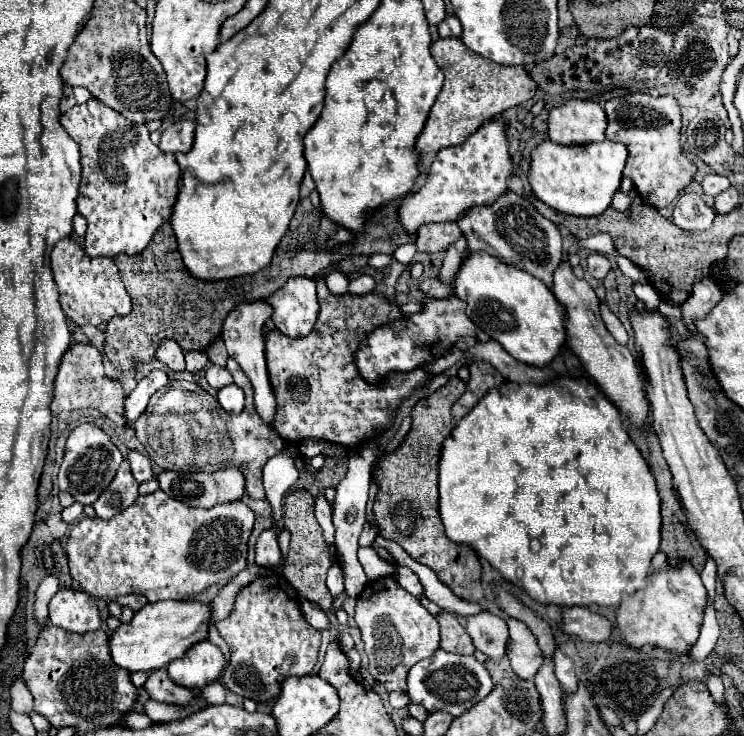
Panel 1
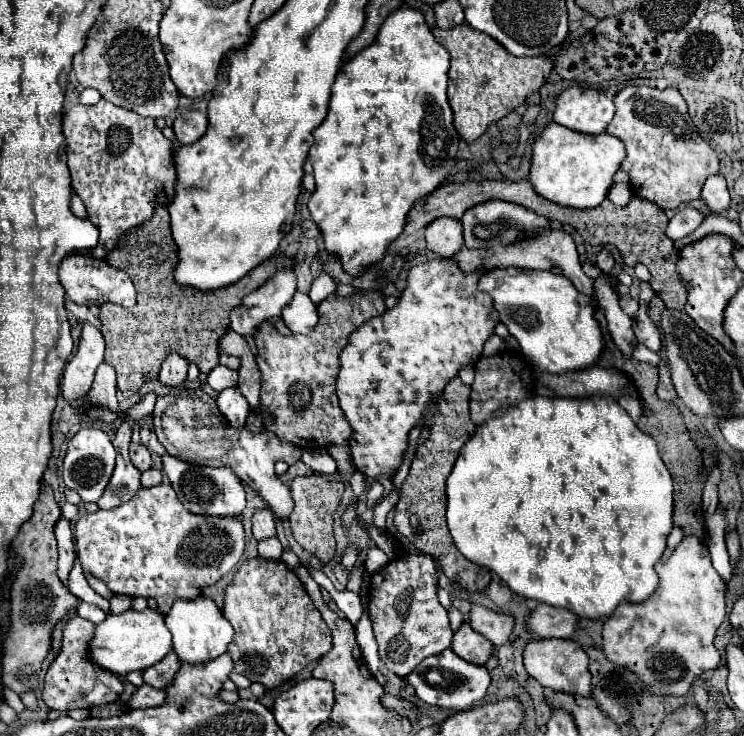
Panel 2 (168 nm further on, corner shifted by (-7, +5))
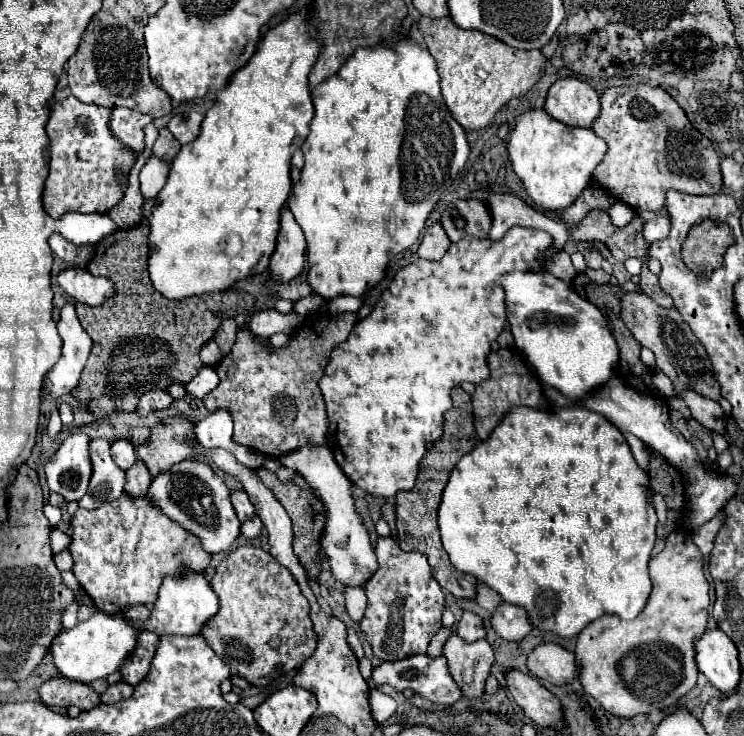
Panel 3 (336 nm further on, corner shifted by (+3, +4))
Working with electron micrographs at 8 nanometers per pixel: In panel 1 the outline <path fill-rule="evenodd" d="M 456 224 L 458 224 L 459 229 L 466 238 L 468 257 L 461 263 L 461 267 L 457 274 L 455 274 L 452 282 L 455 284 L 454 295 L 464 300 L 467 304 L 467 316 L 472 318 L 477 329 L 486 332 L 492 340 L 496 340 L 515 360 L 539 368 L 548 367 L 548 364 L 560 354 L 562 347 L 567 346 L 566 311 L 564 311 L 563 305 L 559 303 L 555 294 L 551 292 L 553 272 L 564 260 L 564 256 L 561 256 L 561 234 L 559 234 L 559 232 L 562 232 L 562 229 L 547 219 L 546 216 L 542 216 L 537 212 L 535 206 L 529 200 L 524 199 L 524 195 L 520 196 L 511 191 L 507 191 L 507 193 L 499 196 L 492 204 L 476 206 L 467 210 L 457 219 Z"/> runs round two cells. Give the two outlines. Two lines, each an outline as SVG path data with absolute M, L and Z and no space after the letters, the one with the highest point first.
M507 191L492 204L476 206L462 213L456 224L466 238L467 253L491 255L500 263L519 268L552 288L553 272L564 260L559 234L562 229L537 212L535 206L524 199L524 195Z
M468 253L452 282L455 284L454 295L466 302L467 316L472 318L477 329L496 340L515 360L539 368L548 367L562 347L567 346L566 311L552 290L535 276L519 268L508 267L486 253Z

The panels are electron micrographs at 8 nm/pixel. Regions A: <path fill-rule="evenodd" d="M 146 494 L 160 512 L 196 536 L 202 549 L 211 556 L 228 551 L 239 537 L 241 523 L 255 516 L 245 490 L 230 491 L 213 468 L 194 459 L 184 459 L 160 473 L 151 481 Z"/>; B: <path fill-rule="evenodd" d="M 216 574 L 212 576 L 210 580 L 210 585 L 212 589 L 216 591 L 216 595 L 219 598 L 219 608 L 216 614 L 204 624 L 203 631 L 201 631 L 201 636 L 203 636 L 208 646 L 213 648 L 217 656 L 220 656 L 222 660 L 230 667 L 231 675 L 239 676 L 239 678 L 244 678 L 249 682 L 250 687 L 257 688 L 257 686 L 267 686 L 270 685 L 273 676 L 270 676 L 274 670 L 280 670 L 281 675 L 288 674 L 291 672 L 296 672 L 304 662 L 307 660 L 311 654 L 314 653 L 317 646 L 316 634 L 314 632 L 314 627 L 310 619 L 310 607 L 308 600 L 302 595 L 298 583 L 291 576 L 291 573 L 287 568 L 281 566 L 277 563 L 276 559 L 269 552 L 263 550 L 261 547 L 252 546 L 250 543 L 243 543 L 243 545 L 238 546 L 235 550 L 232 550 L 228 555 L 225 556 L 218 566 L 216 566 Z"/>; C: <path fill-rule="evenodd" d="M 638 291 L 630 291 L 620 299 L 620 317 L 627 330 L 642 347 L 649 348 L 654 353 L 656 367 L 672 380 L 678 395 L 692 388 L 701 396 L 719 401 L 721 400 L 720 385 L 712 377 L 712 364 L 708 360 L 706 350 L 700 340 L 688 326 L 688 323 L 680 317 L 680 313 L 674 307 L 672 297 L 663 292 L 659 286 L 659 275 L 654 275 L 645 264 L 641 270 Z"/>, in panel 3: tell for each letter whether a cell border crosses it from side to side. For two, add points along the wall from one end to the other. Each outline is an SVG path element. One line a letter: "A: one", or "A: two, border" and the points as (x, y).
A: two, border (230, 491), (229, 500), (240, 523)
B: one
C: two, border (639, 289), (660, 305), (668, 308), (672, 307)

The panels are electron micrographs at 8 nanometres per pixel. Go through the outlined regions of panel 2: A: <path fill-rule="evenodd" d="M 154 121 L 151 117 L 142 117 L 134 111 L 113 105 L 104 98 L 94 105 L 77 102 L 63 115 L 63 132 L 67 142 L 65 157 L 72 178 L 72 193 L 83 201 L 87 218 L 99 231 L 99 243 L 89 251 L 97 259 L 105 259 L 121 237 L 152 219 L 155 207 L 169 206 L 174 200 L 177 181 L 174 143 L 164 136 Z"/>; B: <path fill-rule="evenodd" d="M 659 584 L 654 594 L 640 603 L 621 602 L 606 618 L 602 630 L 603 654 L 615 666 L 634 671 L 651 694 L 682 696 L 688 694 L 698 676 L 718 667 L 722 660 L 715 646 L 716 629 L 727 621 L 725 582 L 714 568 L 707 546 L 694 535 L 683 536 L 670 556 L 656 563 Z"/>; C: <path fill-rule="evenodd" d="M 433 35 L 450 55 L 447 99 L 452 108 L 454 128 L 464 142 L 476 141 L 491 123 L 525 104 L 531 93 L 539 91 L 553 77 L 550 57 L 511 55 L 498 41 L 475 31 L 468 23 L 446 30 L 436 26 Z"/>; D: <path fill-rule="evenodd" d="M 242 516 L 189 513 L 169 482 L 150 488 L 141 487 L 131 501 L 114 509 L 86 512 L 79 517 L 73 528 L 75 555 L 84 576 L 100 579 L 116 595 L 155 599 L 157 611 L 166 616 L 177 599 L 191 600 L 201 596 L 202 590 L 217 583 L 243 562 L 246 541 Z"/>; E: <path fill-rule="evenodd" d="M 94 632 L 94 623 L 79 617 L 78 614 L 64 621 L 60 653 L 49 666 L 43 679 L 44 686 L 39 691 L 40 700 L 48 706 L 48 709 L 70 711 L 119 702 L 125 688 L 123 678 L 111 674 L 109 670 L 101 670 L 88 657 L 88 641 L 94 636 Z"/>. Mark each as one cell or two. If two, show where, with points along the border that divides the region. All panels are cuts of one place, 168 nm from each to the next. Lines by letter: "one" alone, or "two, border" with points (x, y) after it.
A: one
B: one
C: one
D: one
E: one

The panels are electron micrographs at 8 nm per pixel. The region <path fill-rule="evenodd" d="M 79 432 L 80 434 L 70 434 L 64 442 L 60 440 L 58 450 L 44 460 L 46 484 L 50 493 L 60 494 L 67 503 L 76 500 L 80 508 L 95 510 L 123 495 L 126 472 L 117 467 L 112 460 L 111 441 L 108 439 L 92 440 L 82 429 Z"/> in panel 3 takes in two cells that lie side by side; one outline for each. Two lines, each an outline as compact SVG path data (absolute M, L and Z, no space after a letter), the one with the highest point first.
M82 429L79 432L70 434L64 442L60 440L58 450L43 462L50 493L60 494L67 503L82 499L92 476L91 439Z
M91 439L89 442L92 476L86 494L78 501L80 508L95 510L123 495L126 472L113 462L110 445L108 439Z

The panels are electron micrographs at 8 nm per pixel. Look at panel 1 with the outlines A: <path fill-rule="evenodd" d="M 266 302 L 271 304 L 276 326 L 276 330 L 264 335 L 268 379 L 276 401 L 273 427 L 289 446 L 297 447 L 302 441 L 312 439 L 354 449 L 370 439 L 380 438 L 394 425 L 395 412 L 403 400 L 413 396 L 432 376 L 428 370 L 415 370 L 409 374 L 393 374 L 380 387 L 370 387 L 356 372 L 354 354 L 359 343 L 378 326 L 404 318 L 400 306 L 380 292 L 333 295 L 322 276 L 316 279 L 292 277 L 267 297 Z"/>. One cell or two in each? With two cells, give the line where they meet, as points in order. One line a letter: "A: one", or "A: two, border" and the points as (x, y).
A: two, border (316, 279), (315, 291), (319, 309), (312, 330), (302, 337), (291, 337), (276, 329)

